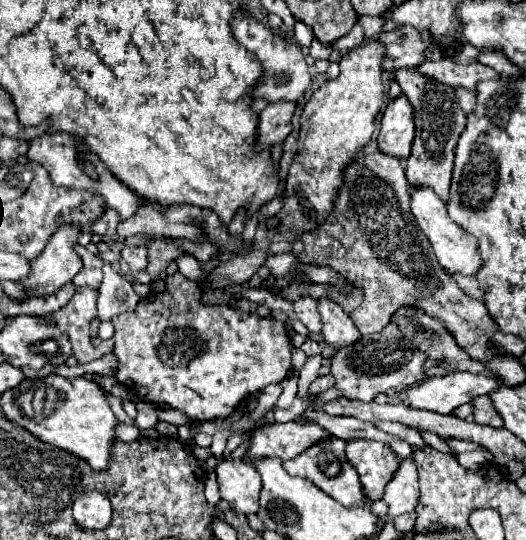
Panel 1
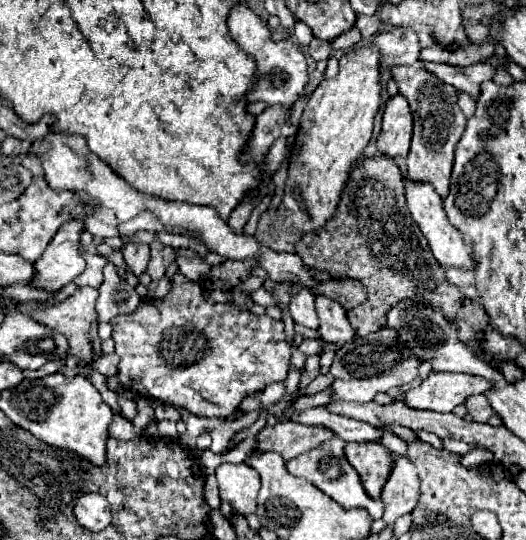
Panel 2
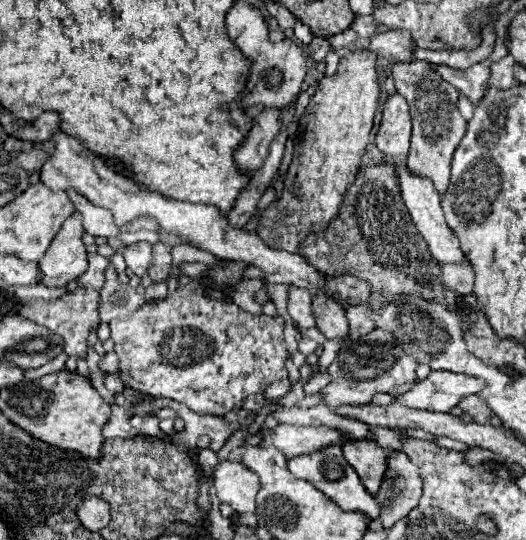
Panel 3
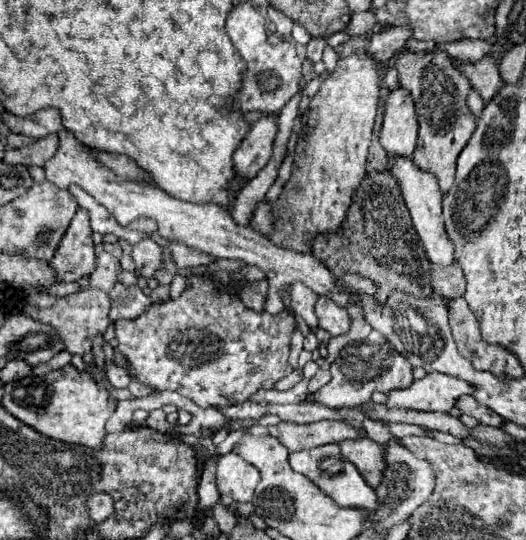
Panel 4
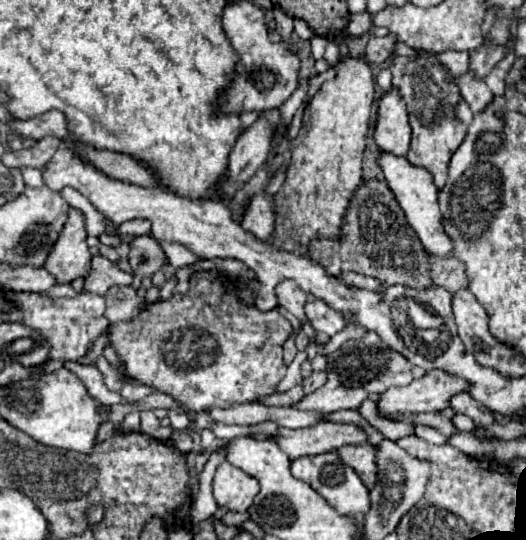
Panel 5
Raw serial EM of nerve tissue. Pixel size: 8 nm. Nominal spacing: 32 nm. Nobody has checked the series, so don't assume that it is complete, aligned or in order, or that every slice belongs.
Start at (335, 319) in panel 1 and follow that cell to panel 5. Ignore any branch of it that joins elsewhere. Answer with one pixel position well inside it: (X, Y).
(326, 321)

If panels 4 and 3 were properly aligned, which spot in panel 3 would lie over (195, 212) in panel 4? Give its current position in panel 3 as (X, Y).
(193, 211)

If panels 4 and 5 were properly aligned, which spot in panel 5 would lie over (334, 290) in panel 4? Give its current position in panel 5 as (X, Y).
(328, 290)

